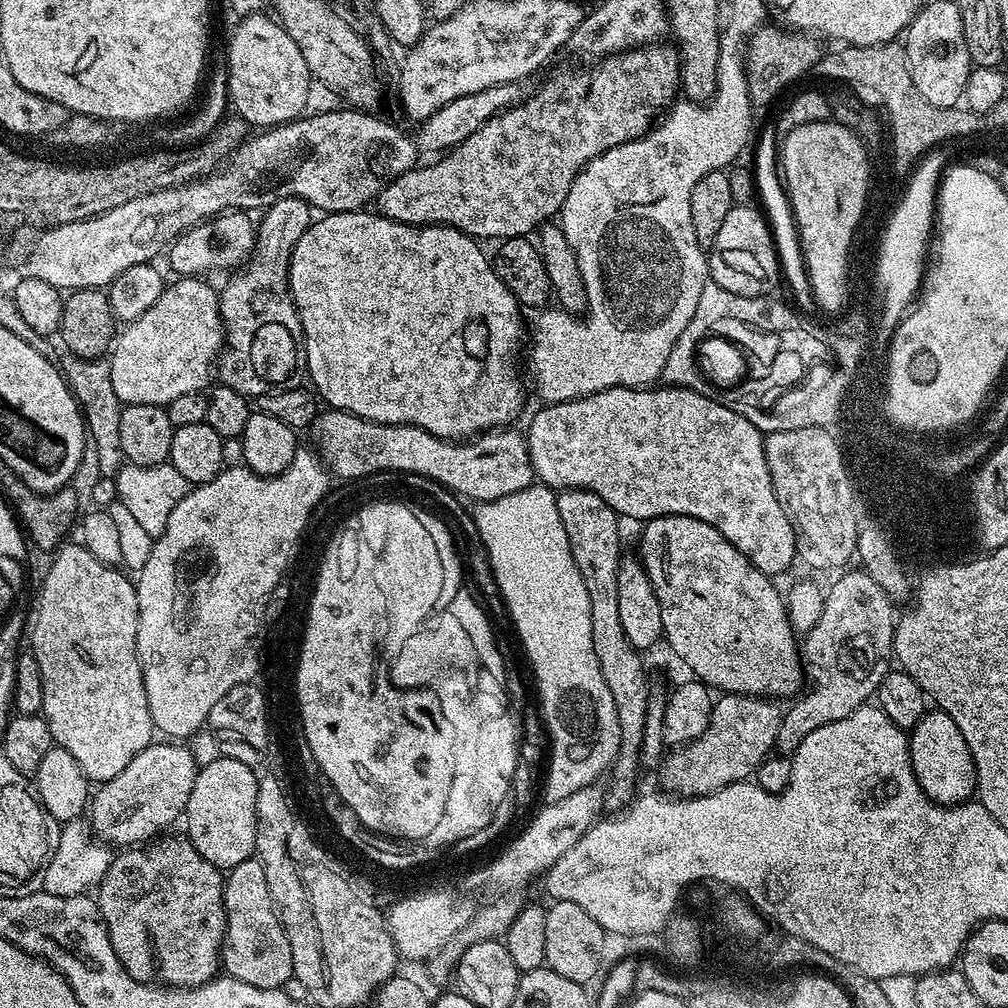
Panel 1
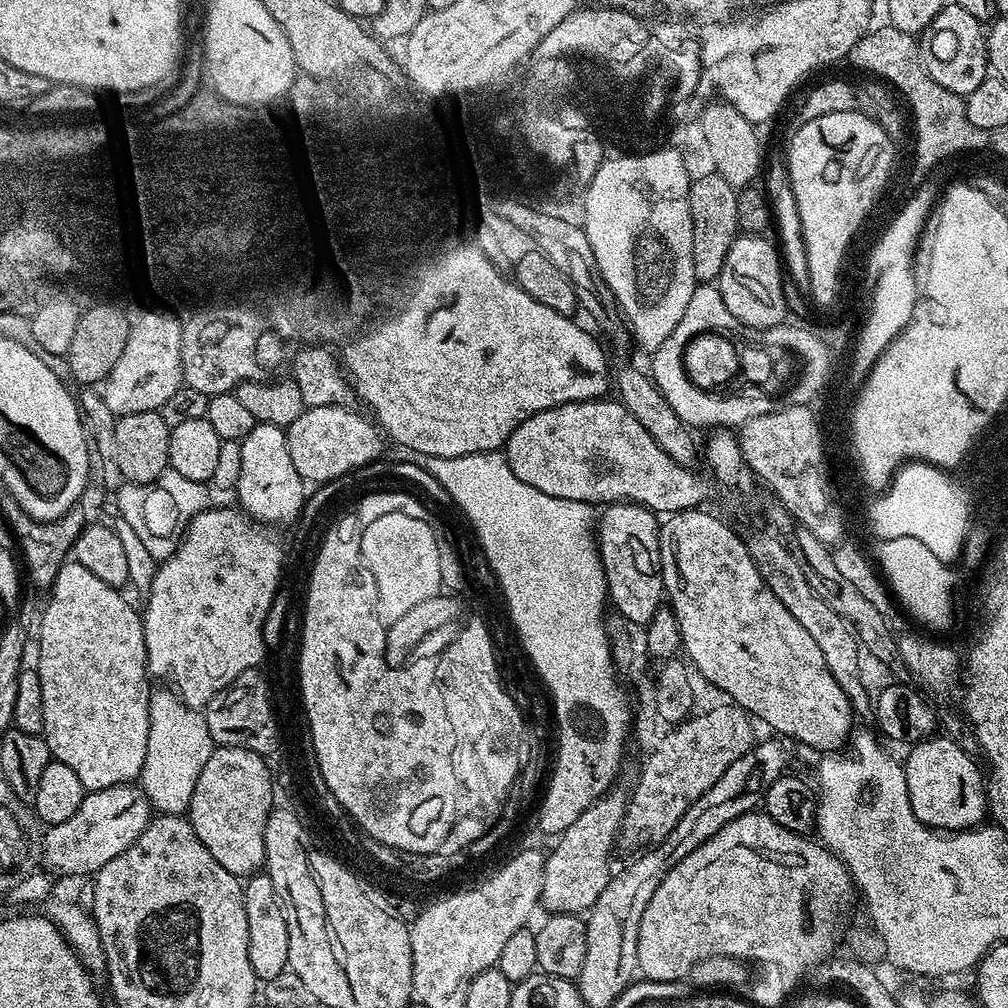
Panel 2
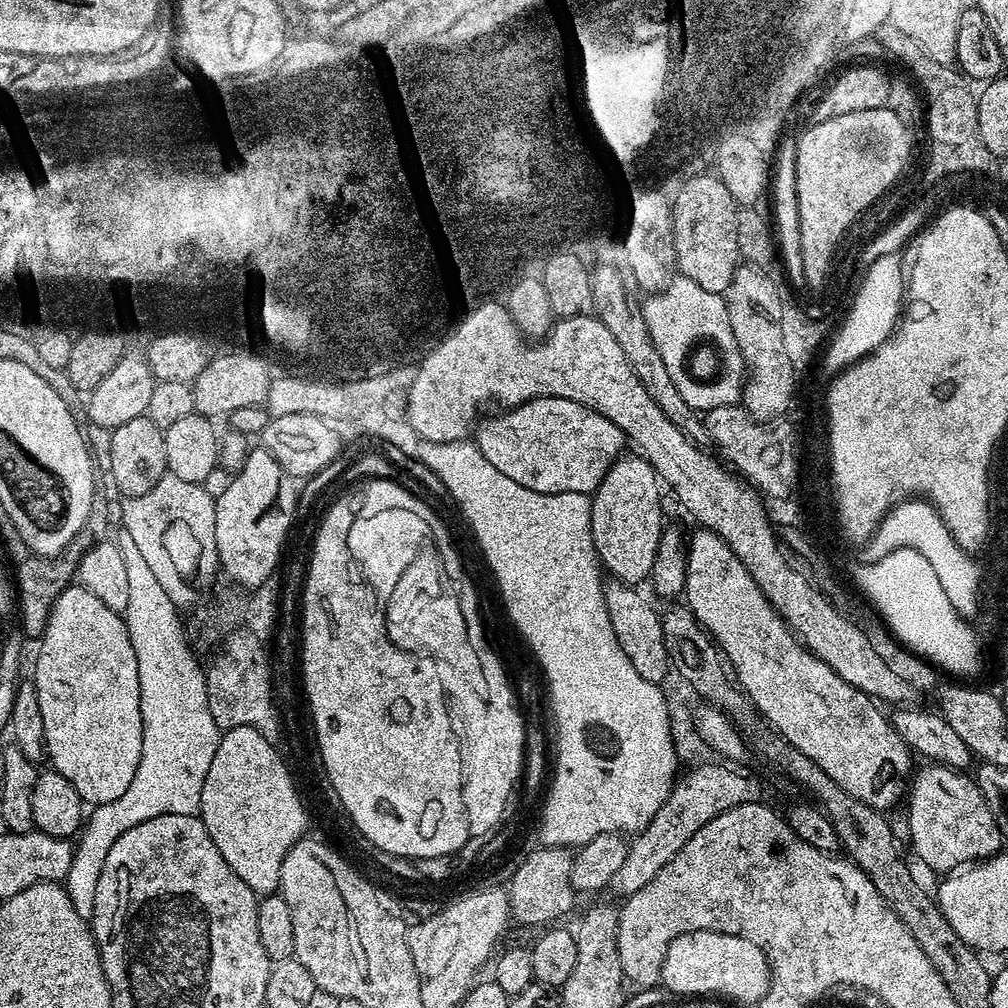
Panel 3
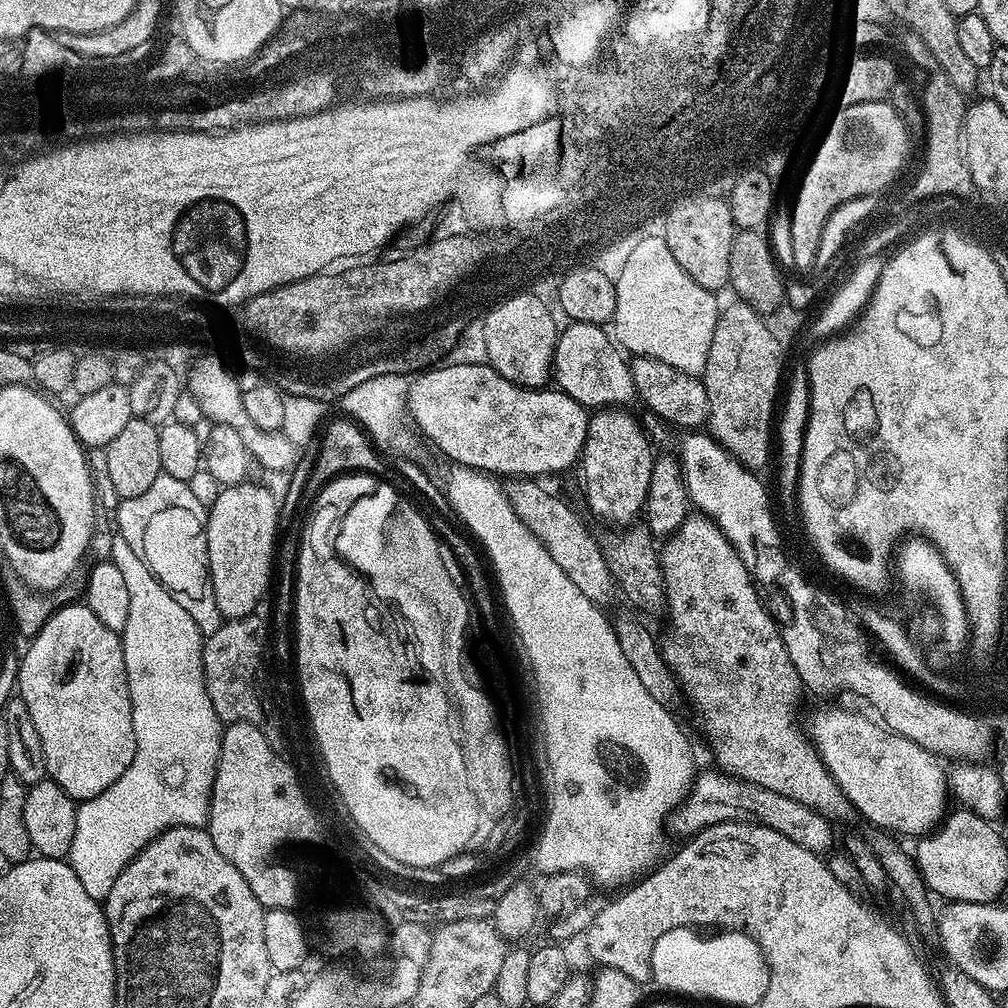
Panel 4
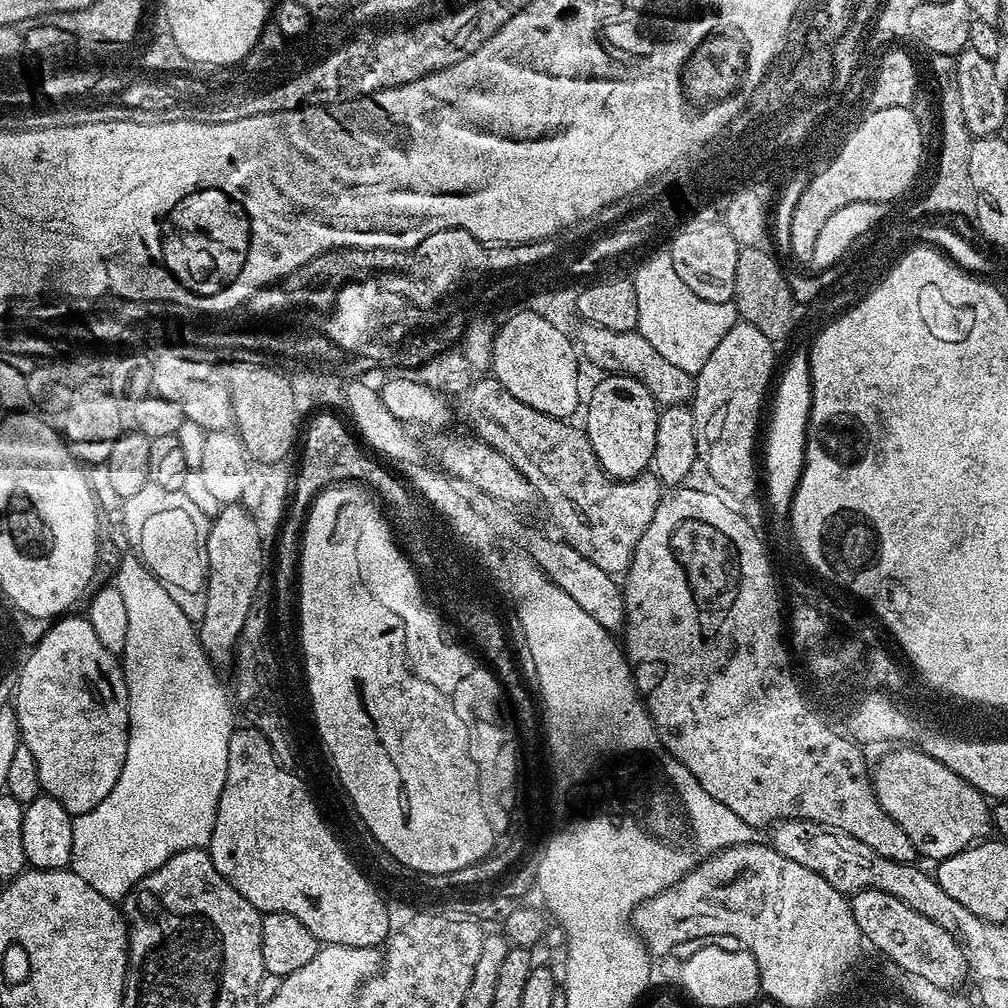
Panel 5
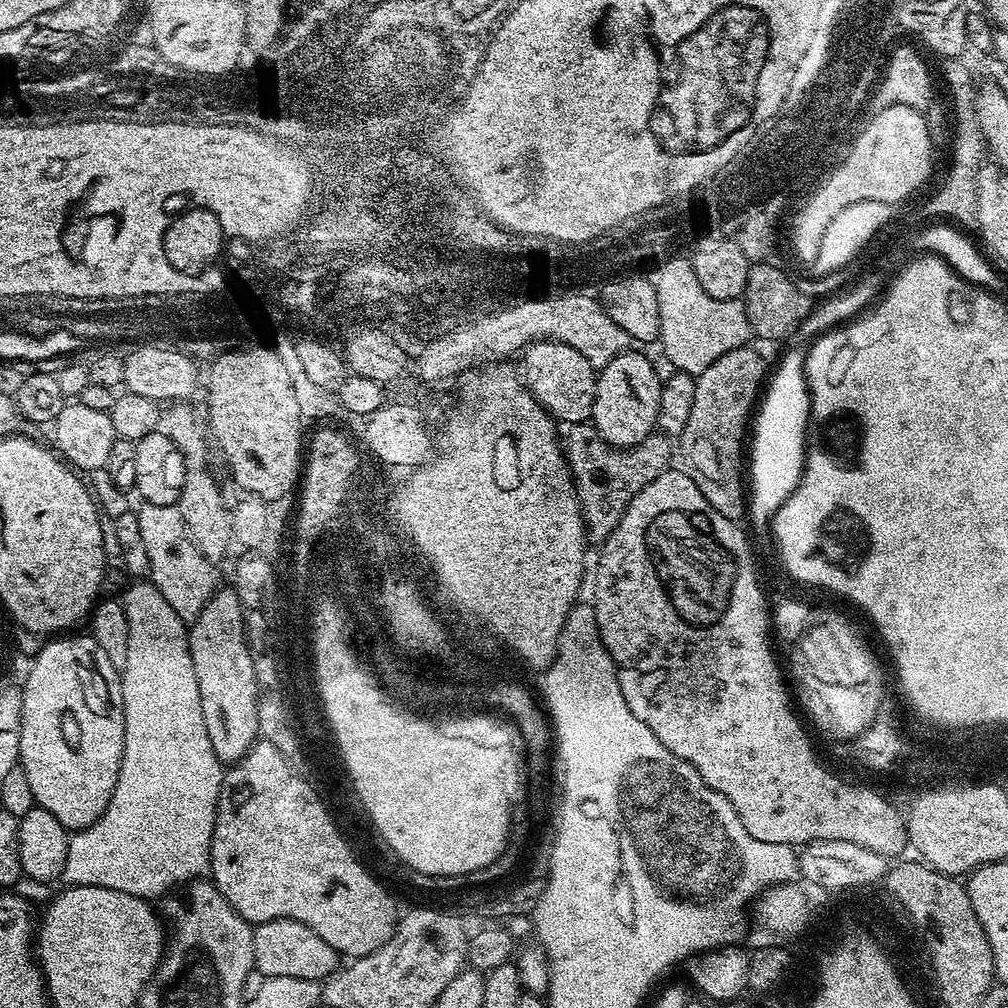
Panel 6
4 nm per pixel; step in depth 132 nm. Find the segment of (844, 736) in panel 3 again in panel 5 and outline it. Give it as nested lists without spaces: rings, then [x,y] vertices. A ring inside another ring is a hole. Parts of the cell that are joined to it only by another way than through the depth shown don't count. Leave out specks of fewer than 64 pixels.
[[[900,746],[897,752],[888,752],[870,772],[872,789],[878,802],[914,842],[921,857],[929,856],[939,862],[985,839],[994,824],[989,801],[983,792],[970,786],[954,770],[942,766],[916,746]]]

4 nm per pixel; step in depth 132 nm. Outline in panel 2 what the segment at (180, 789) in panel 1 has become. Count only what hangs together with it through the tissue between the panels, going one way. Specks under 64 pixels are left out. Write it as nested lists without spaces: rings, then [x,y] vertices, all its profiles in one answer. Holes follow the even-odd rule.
[[[135,783],[119,784],[106,790],[88,792],[82,806],[78,806],[74,813],[74,818],[66,818],[66,822],[53,824],[45,831],[48,833],[43,833],[43,867],[57,877],[58,875],[91,877],[100,872],[102,866],[110,862],[110,858],[118,858],[122,850],[129,848],[140,837],[142,830],[146,830],[148,821],[153,815],[154,809],[148,803],[148,796],[144,789]]]

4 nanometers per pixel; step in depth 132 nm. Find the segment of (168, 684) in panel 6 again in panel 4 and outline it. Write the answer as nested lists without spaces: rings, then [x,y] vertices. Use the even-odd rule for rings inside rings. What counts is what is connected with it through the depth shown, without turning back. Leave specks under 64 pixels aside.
[[[116,534],[112,540],[110,562],[122,570],[122,579],[130,593],[130,618],[126,618],[122,643],[132,703],[136,753],[134,762],[126,766],[126,774],[122,774],[114,786],[102,790],[102,794],[83,801],[77,807],[74,842],[66,857],[74,874],[78,874],[78,882],[82,882],[86,894],[101,902],[110,894],[114,878],[118,878],[118,874],[122,874],[129,862],[154,838],[158,838],[158,834],[167,828],[198,828],[207,825],[216,767],[220,761],[222,735],[222,721],[210,702],[204,681],[202,654],[205,637],[198,630],[194,618],[190,618],[190,614],[186,614],[186,610],[174,602],[166,586],[162,586],[162,582],[158,582],[155,574],[148,569],[137,545],[133,541],[131,544],[128,539],[127,535]]]

